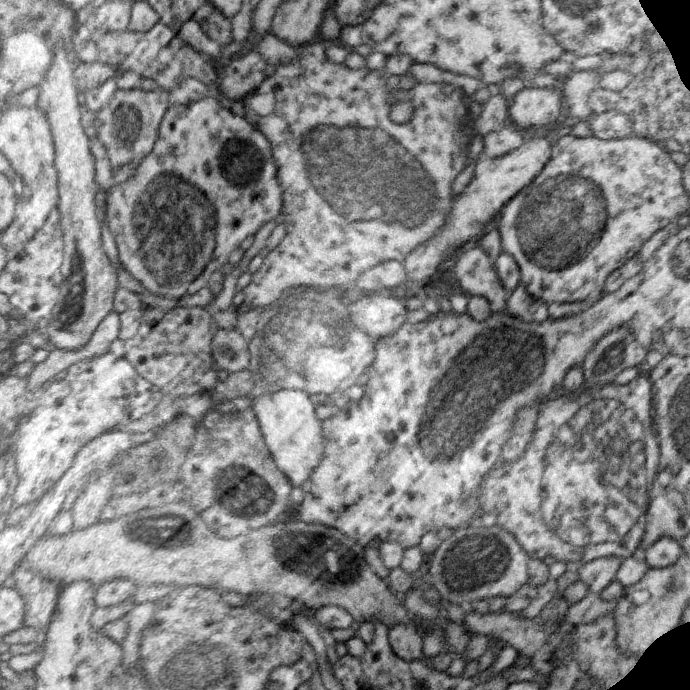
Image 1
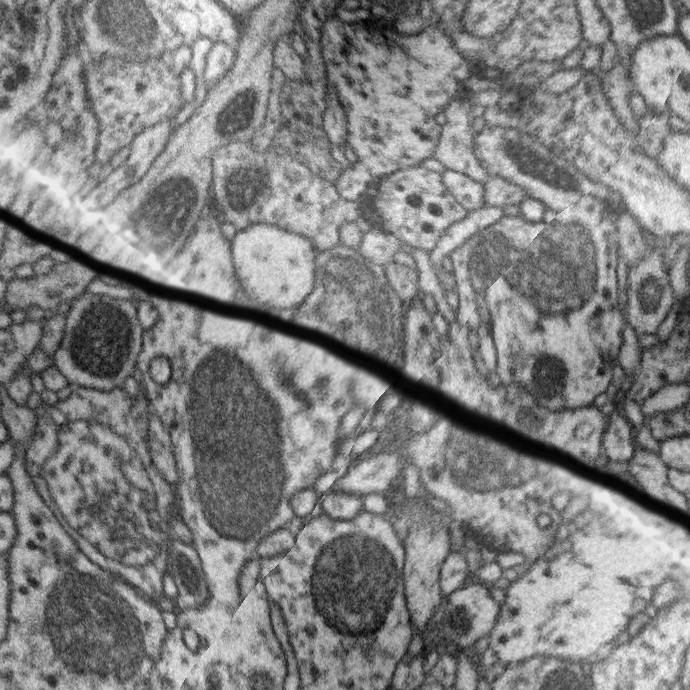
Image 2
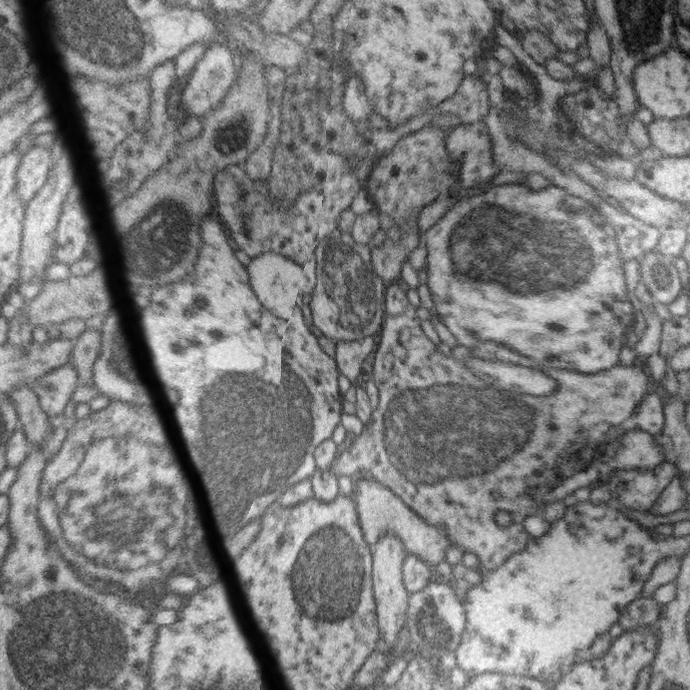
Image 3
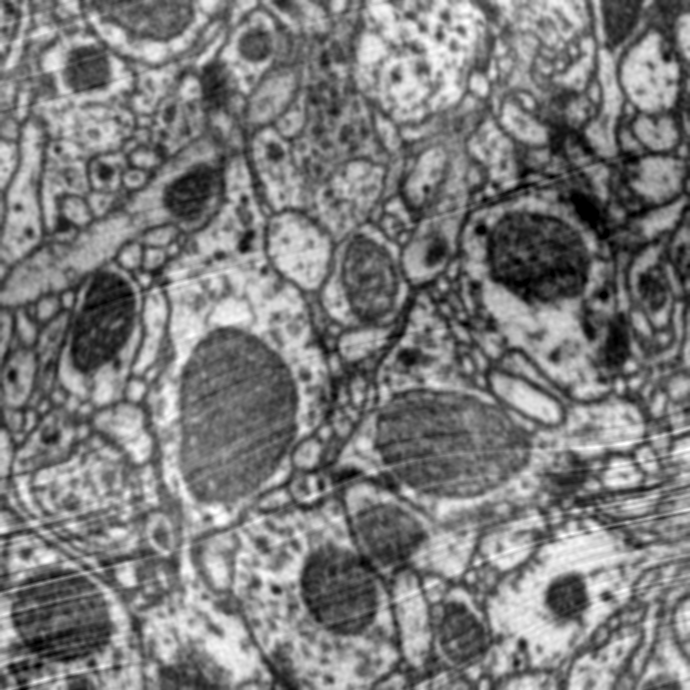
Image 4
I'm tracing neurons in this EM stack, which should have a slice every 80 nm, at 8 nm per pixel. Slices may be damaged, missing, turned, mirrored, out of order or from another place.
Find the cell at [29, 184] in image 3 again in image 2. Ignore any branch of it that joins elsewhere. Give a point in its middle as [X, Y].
[2, 193]

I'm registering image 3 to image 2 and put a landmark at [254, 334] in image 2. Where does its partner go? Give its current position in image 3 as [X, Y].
[263, 363]

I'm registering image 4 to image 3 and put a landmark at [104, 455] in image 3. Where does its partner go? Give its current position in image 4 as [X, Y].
[63, 453]

